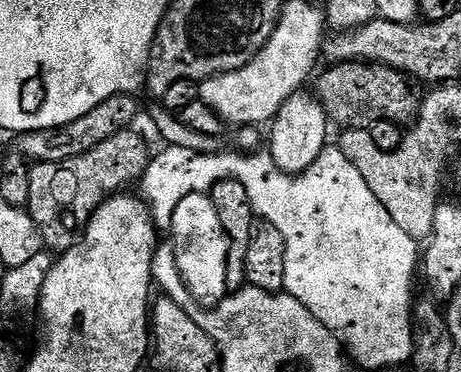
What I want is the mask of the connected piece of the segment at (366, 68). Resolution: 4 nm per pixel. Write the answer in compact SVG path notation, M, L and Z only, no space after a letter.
M348 61L347 63L343 63L342 65L329 65L326 70L326 73L323 74L321 78L319 78L320 76L316 78L316 81L318 81L317 89L315 88L315 96L317 100L320 101L322 107L325 108L325 114L328 115L330 122L332 122L334 126L341 125L340 128L342 130L369 130L369 128L371 128L375 123L379 123L380 121L396 121L398 123L406 123L405 121L412 122L419 112L419 93L417 97L416 91L413 90L413 88L415 88L414 82L410 80L410 78L406 77L405 74L401 73L398 69L392 69L387 65L375 65L368 61Z

